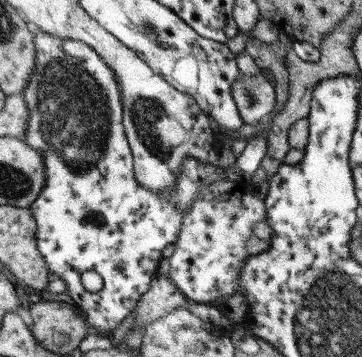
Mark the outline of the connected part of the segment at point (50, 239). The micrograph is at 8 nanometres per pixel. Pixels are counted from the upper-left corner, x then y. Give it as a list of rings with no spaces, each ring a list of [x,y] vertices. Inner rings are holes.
[[[30,25],[29,28],[34,36],[35,66],[26,88],[20,92],[28,111],[26,134],[22,140],[42,157],[45,170],[45,186],[28,207],[36,223],[34,239],[48,271],[65,283],[65,292],[84,313],[89,327],[100,329],[102,336],[108,337],[133,311],[140,295],[148,289],[151,277],[157,275],[157,264],[162,259],[160,251],[174,243],[193,195],[204,184],[213,184],[216,180],[248,182],[265,156],[266,136],[248,140],[242,153],[236,155],[234,164],[228,168],[184,156],[179,176],[170,192],[148,191],[138,185],[133,176],[131,152],[122,126],[122,94],[108,66],[85,43],[58,39]],[[82,271],[95,271],[100,275],[103,284],[99,291],[89,293],[83,289],[80,284]]]

